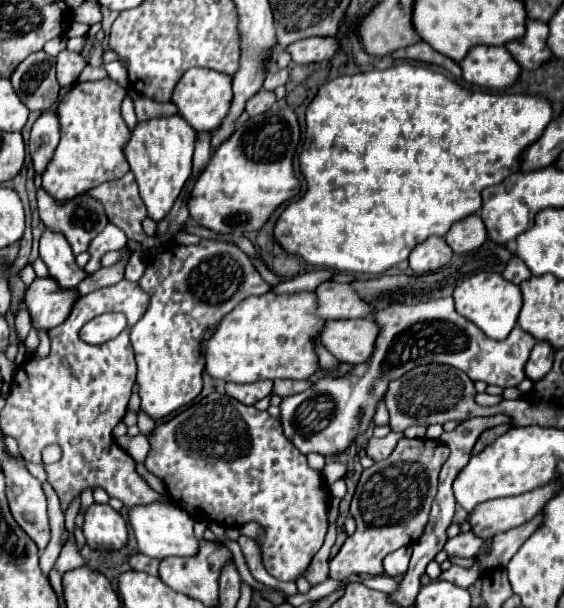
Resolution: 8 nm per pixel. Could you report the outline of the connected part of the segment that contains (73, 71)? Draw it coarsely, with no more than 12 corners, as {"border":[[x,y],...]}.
{"border":[[79,52],[57,56],[57,80],[63,90],[77,82],[87,60]]}

